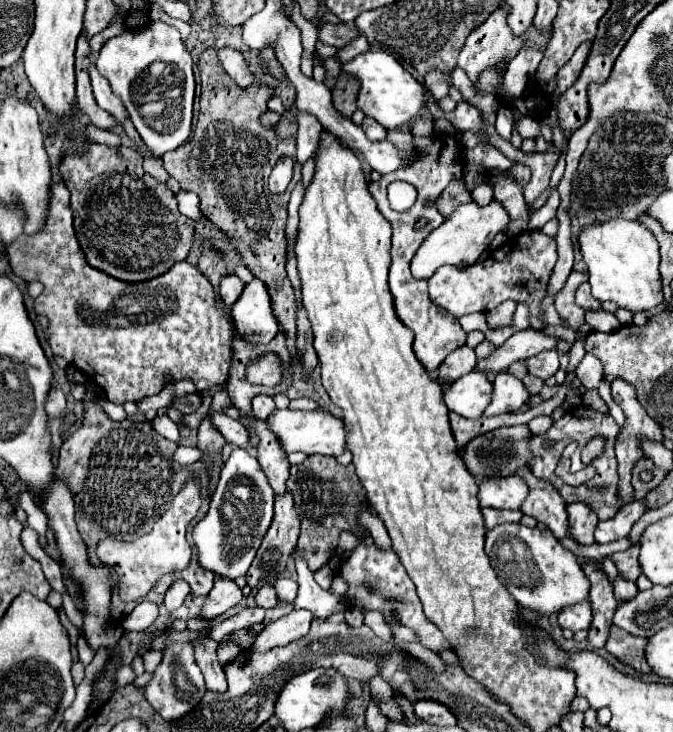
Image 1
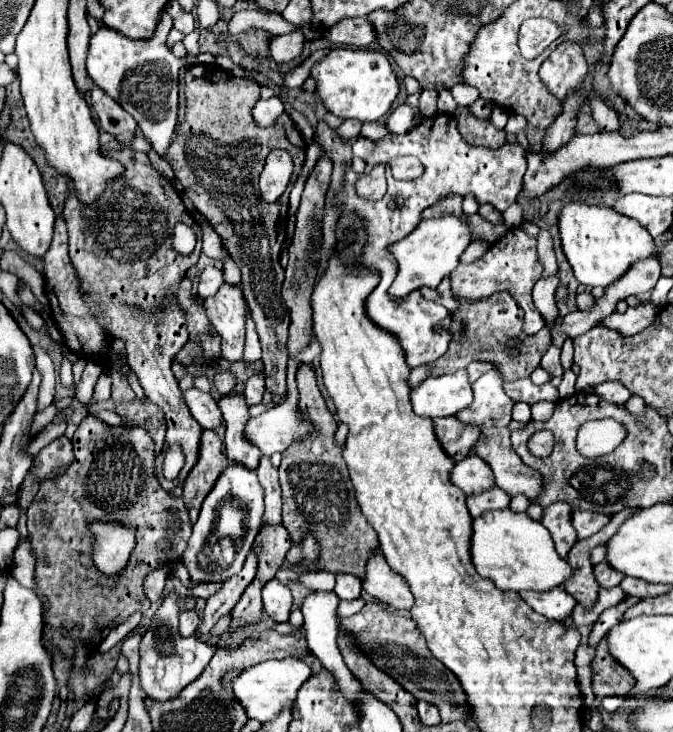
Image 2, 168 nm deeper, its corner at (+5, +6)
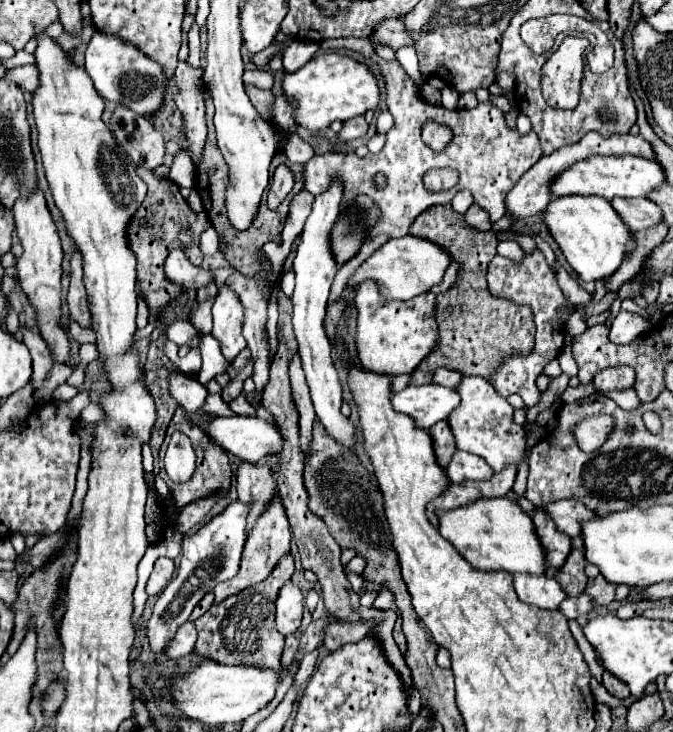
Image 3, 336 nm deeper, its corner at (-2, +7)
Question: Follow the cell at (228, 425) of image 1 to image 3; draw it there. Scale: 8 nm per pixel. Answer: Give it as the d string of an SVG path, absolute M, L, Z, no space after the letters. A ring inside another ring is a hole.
M171 373L169 375L169 395L191 415L197 415L201 405L205 403L207 389L189 375Z

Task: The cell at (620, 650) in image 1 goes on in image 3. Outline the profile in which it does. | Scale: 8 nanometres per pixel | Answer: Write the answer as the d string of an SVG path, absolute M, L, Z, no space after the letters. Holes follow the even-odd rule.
M605 671L605 675L603 675L602 683L603 687L605 687L611 695L615 695L615 697L619 697L619 699L625 699L625 697L631 695L631 693L629 693L629 687L623 685L617 677L611 675L611 673L607 673L607 671Z

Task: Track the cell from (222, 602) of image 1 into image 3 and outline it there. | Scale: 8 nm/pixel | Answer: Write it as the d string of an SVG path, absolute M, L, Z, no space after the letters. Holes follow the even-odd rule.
M191 621L183 623L177 631L177 635L169 641L169 645L165 647L165 655L169 659L179 659L179 657L185 657L193 651L195 647L195 641L197 641L197 631L195 631L195 625Z

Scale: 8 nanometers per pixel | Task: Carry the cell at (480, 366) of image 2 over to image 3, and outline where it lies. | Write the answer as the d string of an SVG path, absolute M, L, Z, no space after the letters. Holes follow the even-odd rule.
M437 369L435 373L433 373L433 381L431 383L435 383L435 385L443 385L443 387L457 387L459 385L459 381L461 381L461 373L459 371L451 371L451 369Z

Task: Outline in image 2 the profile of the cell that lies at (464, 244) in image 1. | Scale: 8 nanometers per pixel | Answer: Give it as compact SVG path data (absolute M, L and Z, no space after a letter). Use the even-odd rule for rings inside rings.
M444 214L440 218L422 220L404 240L390 246L390 252L398 260L398 276L390 286L390 294L402 298L422 286L436 288L440 280L458 266L460 256L470 246L470 242L472 242L472 228L466 214L464 216Z

